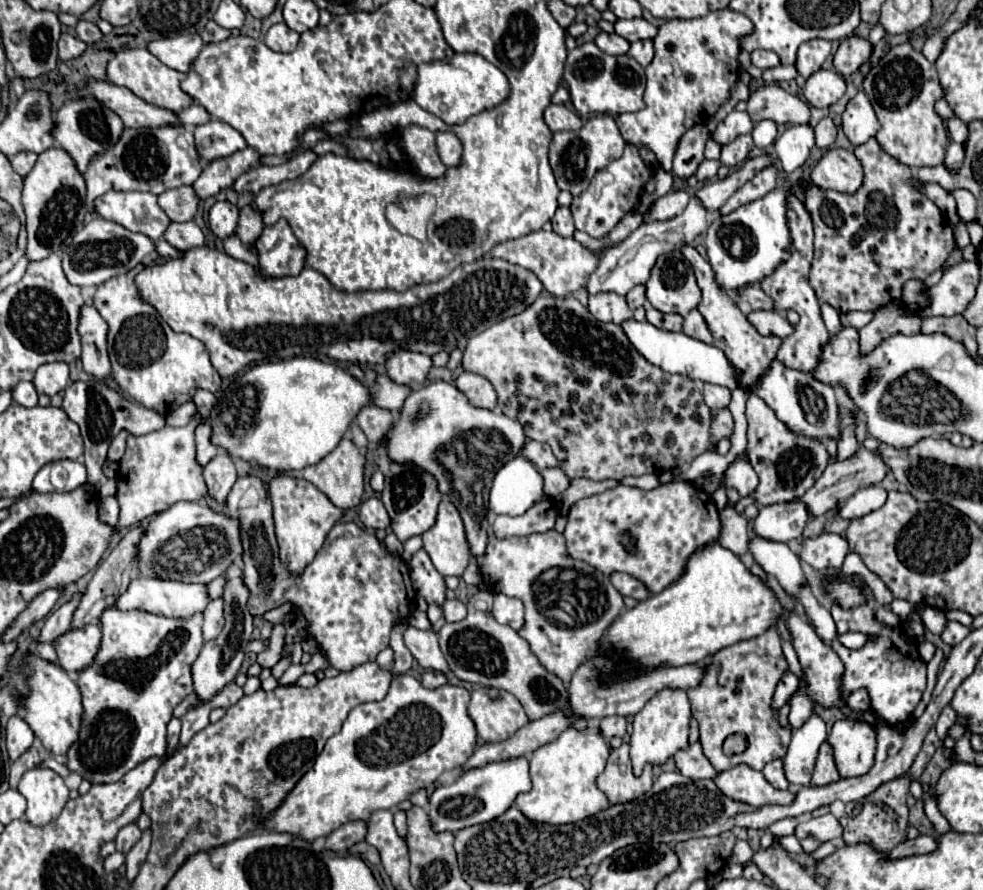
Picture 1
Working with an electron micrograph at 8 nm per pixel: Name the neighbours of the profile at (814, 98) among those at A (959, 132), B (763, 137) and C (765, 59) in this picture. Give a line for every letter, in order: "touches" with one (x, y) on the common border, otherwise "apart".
A: apart
B: apart
C: apart

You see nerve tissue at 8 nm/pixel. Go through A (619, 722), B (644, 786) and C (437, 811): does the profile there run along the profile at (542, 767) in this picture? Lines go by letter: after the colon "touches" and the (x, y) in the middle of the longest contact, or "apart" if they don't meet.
A: touches (601, 732)
B: touches (598, 776)
C: touches (529, 778)

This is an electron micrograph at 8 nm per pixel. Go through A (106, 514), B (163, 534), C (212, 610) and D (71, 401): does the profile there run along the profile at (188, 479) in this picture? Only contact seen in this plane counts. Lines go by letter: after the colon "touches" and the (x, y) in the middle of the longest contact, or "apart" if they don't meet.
A: touches (118, 510)
B: touches (171, 505)
C: apart
D: touches (148, 432)

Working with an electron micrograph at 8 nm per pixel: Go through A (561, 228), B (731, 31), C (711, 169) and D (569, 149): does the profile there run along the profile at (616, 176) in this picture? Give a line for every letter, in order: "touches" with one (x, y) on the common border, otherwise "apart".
A: touches (573, 218)
B: touches (632, 145)
C: apart
D: touches (601, 169)

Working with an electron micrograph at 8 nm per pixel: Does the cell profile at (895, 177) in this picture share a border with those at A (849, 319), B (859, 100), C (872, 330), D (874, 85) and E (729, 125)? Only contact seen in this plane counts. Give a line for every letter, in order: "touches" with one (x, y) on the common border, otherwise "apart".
A: touches (857, 310)
B: touches (865, 141)
C: touches (882, 306)
D: touches (892, 155)
E: apart

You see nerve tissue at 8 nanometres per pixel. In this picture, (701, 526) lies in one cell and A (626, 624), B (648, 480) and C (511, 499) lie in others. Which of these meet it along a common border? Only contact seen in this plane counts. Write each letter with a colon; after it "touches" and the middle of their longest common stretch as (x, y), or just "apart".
A: touches (684, 567)
B: touches (639, 487)
C: apart

